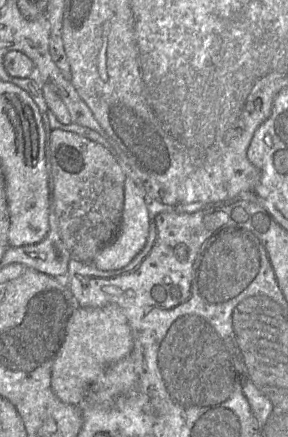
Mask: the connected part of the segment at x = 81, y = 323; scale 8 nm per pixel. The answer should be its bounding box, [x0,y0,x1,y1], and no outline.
[51,306,132,406]

